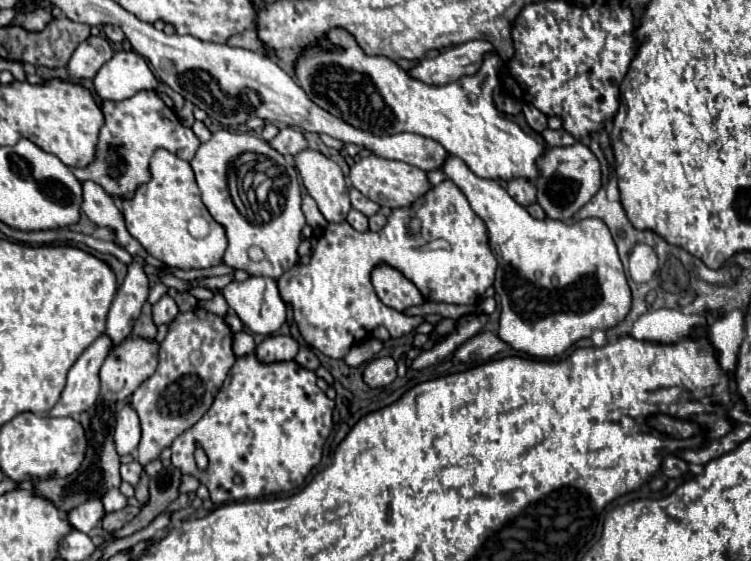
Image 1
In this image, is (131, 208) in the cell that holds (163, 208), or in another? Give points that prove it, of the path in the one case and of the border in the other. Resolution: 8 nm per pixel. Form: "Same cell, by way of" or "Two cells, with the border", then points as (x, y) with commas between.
Same cell, by way of (147, 211)

